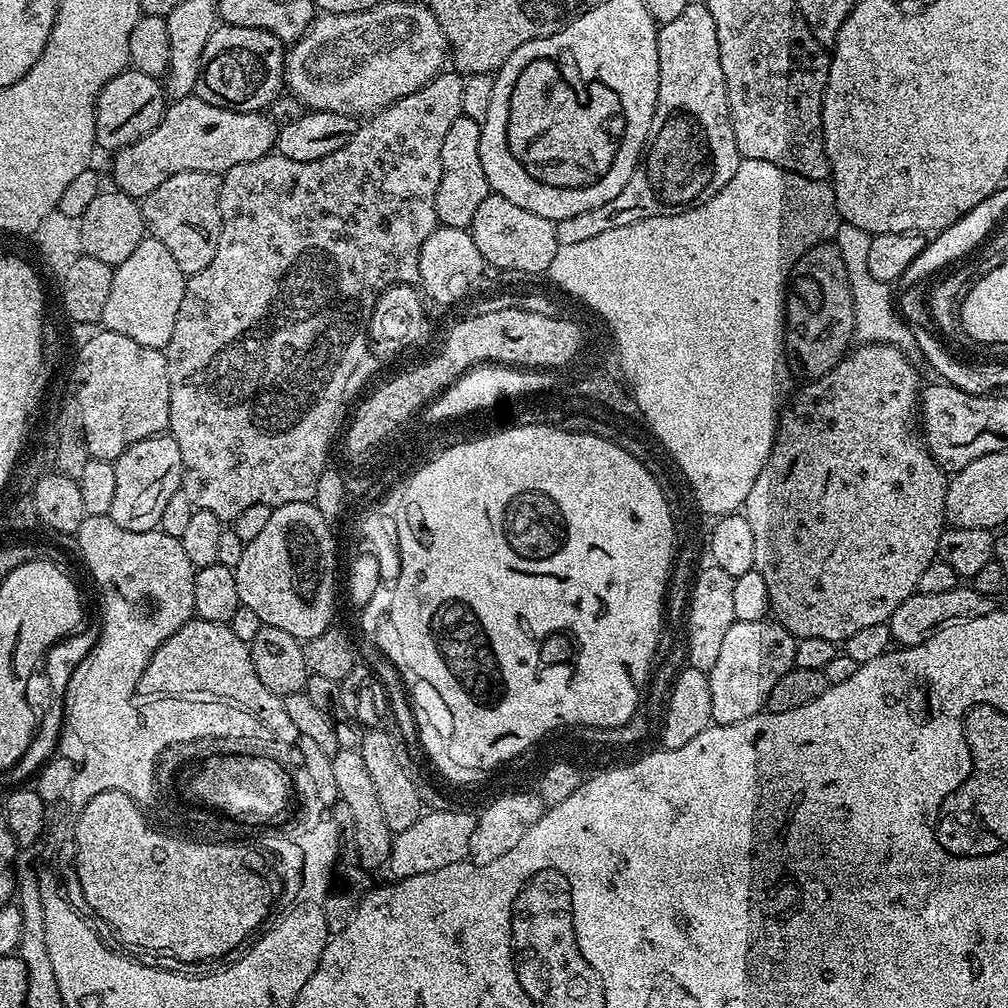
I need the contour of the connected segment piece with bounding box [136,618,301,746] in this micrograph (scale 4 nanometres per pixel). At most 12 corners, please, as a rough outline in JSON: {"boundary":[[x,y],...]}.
{"boundary":[[189,620],[154,650],[136,695],[244,708],[301,737],[227,623]]}

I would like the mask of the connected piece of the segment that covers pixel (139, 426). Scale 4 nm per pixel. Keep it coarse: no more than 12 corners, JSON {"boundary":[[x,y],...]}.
{"boundary":[[100,330],[80,348],[80,428],[114,462],[170,418],[158,348]]}

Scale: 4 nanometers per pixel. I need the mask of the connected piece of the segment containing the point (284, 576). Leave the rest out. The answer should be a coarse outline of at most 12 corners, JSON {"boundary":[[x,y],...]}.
{"boundary":[[315,503],[273,507],[234,570],[261,625],[333,623],[336,544]]}

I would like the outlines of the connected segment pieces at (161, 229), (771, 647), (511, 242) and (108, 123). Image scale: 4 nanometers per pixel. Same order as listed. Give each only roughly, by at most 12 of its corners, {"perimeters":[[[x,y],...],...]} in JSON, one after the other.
{"perimeters":[[[174,174],[143,197],[147,235],[185,278],[218,250],[220,182]],[[737,620],[709,670],[713,724],[765,711],[797,637]],[[495,194],[470,231],[485,265],[547,273],[553,221]],[[134,67],[102,86],[96,148],[119,150],[162,122],[164,85]]]}

